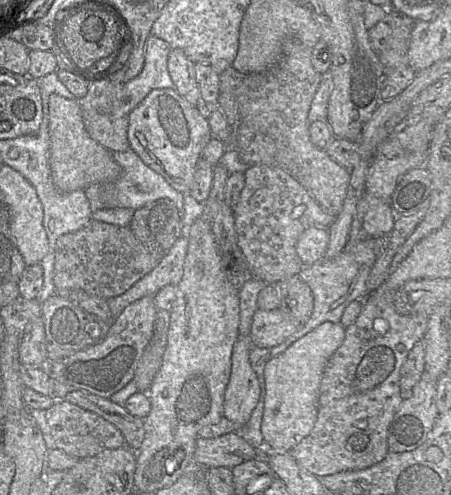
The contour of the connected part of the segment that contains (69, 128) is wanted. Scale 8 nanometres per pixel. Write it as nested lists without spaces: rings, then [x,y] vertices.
[[[51,94],[48,106],[50,137],[49,166],[55,187],[60,192],[67,193],[75,190],[84,190],[93,184],[112,184],[115,182],[121,175],[121,167],[113,160],[111,152],[99,145],[87,133],[78,101],[75,98],[66,99],[58,94]]]

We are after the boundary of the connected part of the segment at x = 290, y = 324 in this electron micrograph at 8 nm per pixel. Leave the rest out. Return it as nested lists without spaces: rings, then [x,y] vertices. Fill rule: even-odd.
[[[280,308],[257,309],[253,315],[249,337],[253,346],[269,348],[281,344],[301,327]]]

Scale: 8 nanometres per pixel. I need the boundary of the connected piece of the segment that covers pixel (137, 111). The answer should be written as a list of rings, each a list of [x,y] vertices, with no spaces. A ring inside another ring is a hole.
[[[161,88],[150,91],[127,115],[127,139],[130,148],[141,158],[144,164],[161,175],[171,187],[180,193],[189,194],[200,153],[213,137],[207,119],[207,112],[211,108],[205,103],[192,106],[177,93],[175,88]]]

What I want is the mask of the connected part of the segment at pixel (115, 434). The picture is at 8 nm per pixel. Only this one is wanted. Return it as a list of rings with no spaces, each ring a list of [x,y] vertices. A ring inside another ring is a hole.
[[[58,400],[46,410],[46,421],[51,430],[55,448],[77,459],[99,454],[108,449],[125,445],[123,434],[101,416],[85,410],[69,401]]]

